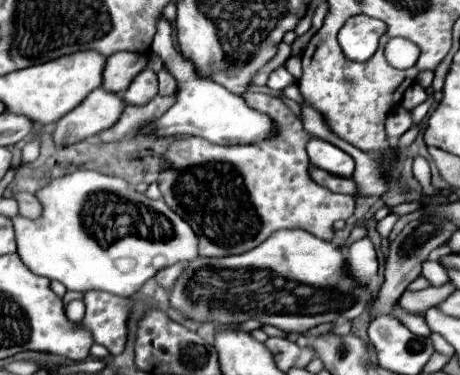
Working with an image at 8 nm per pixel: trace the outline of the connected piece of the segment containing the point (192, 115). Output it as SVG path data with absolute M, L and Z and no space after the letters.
M160 15L156 23L158 31L152 41L152 53L160 55L164 65L170 69L170 73L178 81L178 99L176 103L156 121L144 125L138 133L154 135L154 137L174 137L174 135L190 135L190 137L202 137L216 145L250 145L264 141L272 135L274 123L268 115L254 111L246 105L246 101L240 95L230 93L226 87L214 83L208 77L200 77L194 69L194 65L184 59L172 45L172 23Z

